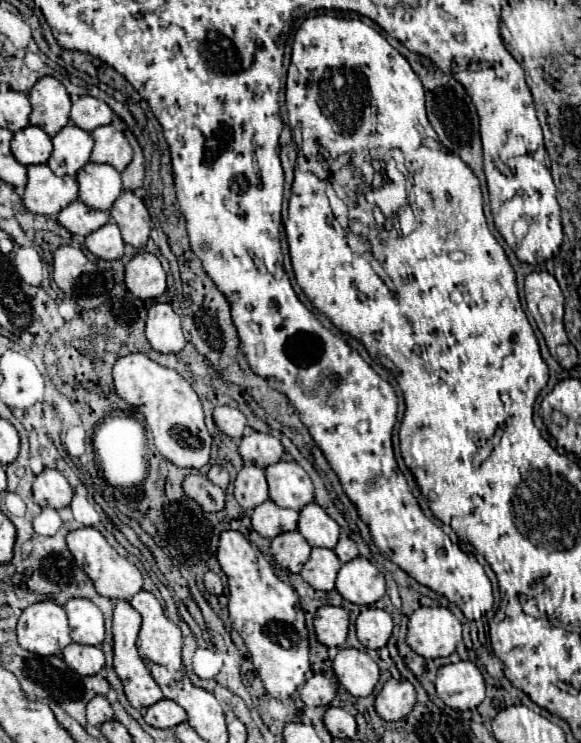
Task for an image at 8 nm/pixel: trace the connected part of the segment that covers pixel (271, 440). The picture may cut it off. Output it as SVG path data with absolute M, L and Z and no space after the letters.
M248 430L240 442L240 456L244 458L244 462L250 462L260 468L280 462L284 452L286 450L278 438L256 430Z

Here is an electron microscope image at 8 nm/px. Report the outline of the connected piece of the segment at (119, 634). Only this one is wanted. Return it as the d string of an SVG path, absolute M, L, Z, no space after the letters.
M120 600L114 608L114 622L112 622L112 634L114 634L114 670L120 676L122 684L124 684L124 692L128 702L134 708L148 708L152 704L156 704L158 700L162 700L162 690L158 688L158 684L154 682L150 670L146 668L146 664L142 662L140 654L138 654L138 632L142 626L142 616L132 608L130 602Z

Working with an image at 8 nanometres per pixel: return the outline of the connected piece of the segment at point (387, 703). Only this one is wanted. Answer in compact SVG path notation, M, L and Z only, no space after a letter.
M388 680L376 696L376 712L384 720L400 720L416 706L416 688L408 680Z

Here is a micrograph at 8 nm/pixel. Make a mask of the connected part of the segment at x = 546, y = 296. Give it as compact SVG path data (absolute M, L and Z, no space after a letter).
M538 270L526 276L524 298L532 312L564 312L564 294L548 270Z

